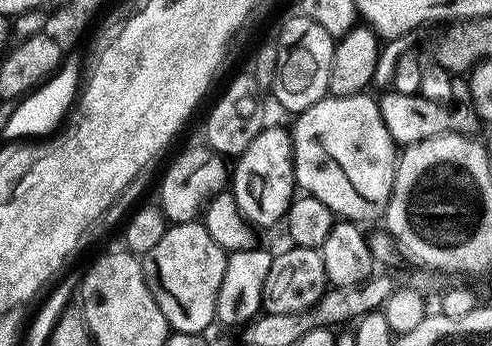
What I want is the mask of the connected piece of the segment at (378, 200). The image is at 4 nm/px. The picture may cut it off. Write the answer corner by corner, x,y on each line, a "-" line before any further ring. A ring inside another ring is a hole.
364,93
325,97
298,112
294,116
295,127
290,128
298,190
317,197
317,201
325,201
340,220
356,225
384,218
400,156
383,120
382,106
369,96

